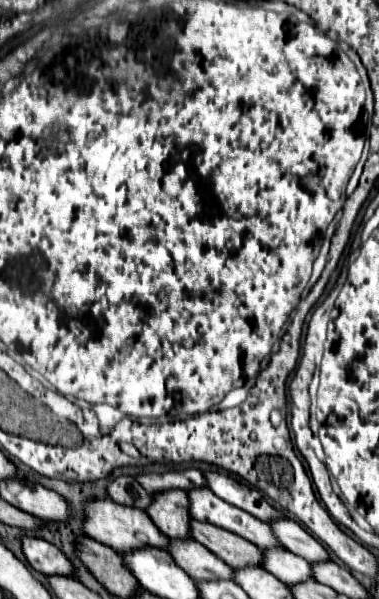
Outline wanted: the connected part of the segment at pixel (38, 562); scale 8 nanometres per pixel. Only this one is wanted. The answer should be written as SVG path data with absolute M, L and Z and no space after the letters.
M23 537L23 553L31 567L43 575L73 577L73 561L63 555L55 545L39 537Z

